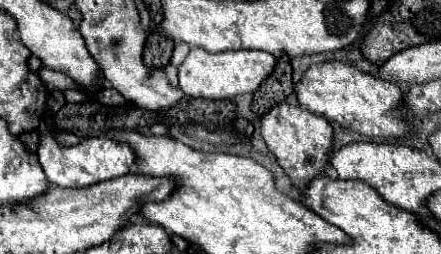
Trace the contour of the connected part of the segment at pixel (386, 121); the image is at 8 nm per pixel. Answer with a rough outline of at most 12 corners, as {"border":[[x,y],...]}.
{"border":[[342,61],[296,83],[304,109],[368,137],[402,137],[402,89]]}

